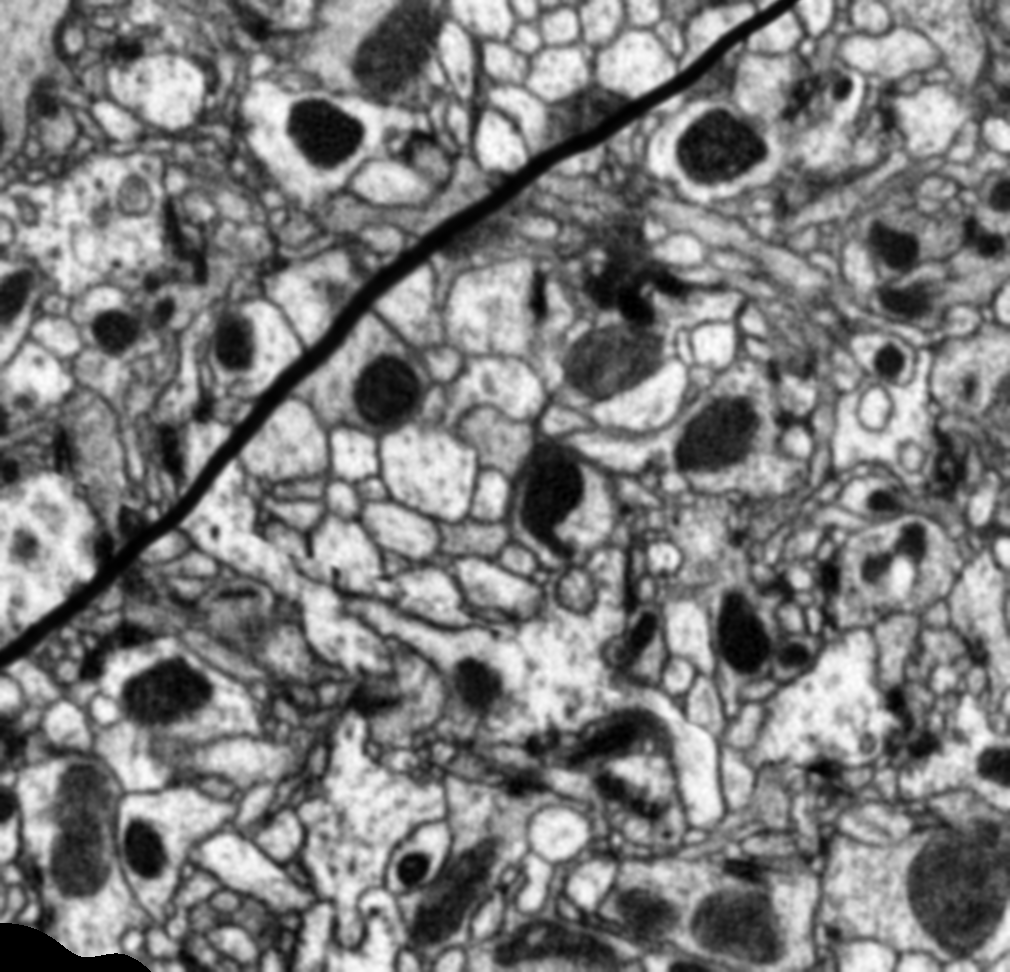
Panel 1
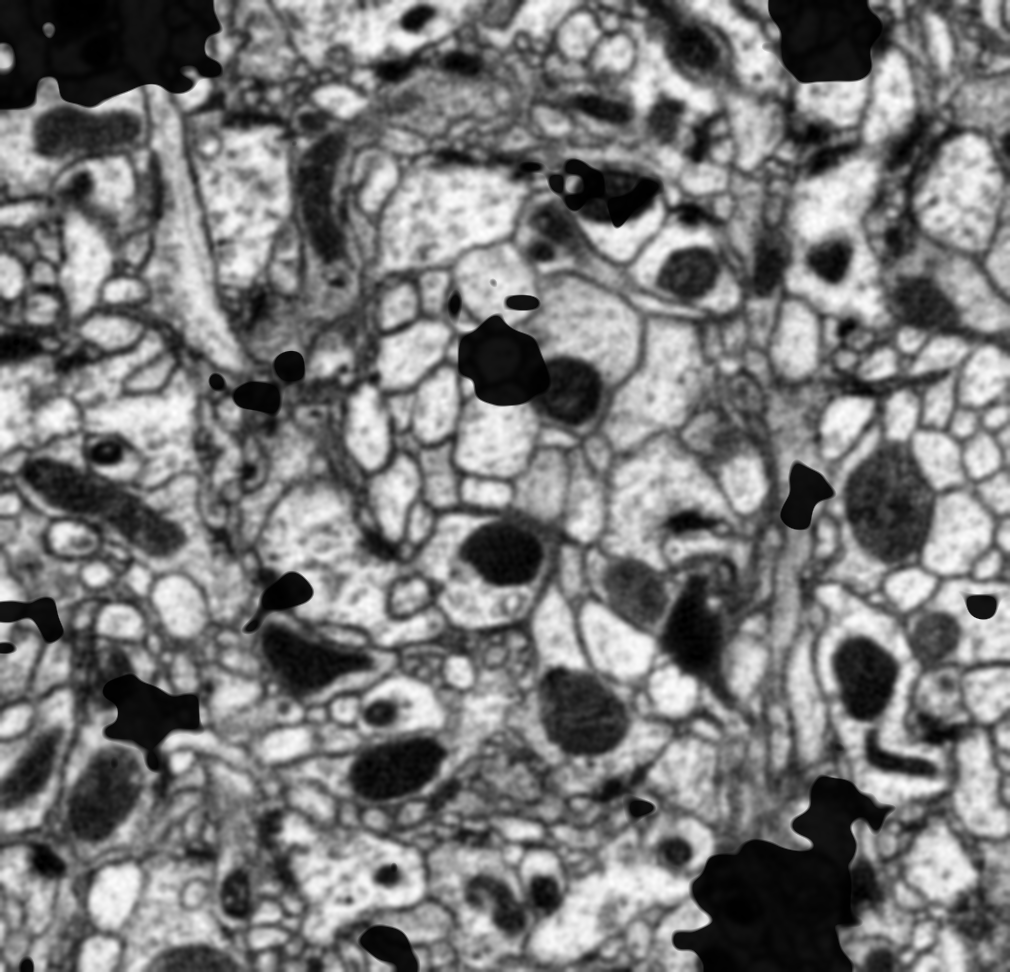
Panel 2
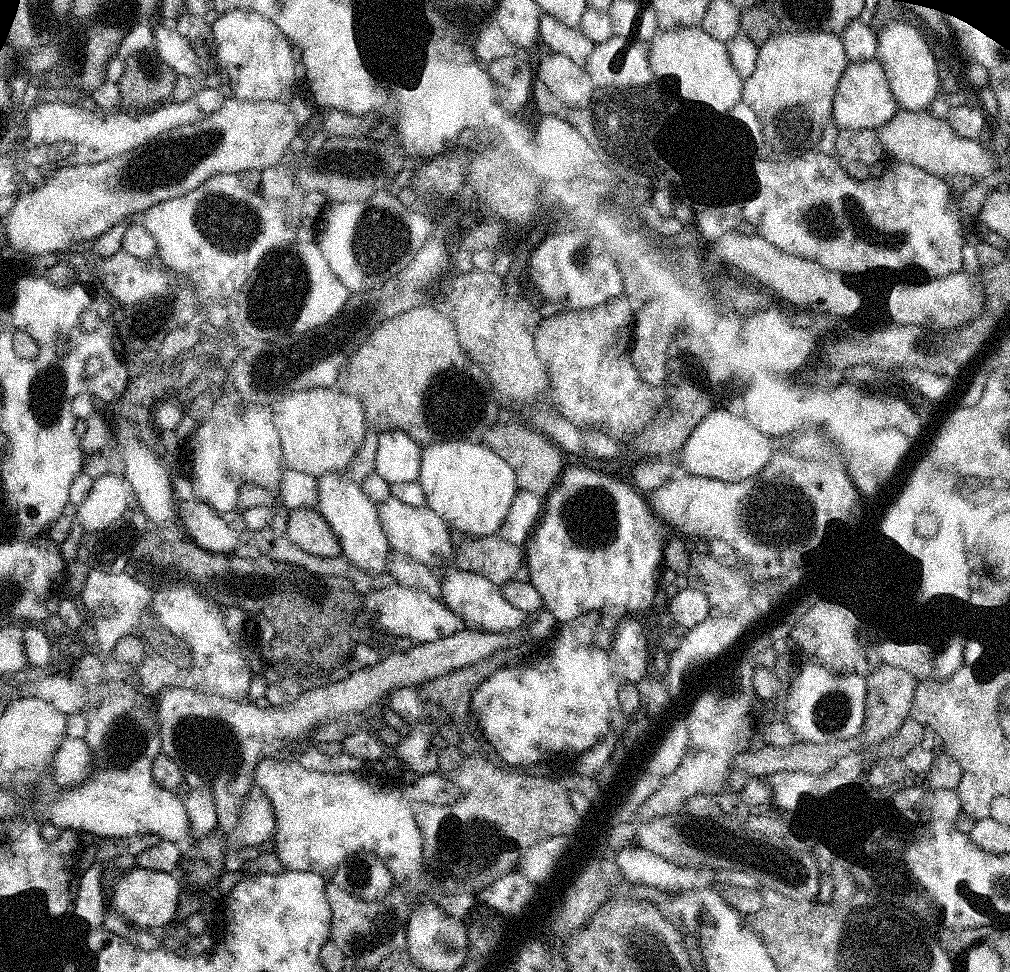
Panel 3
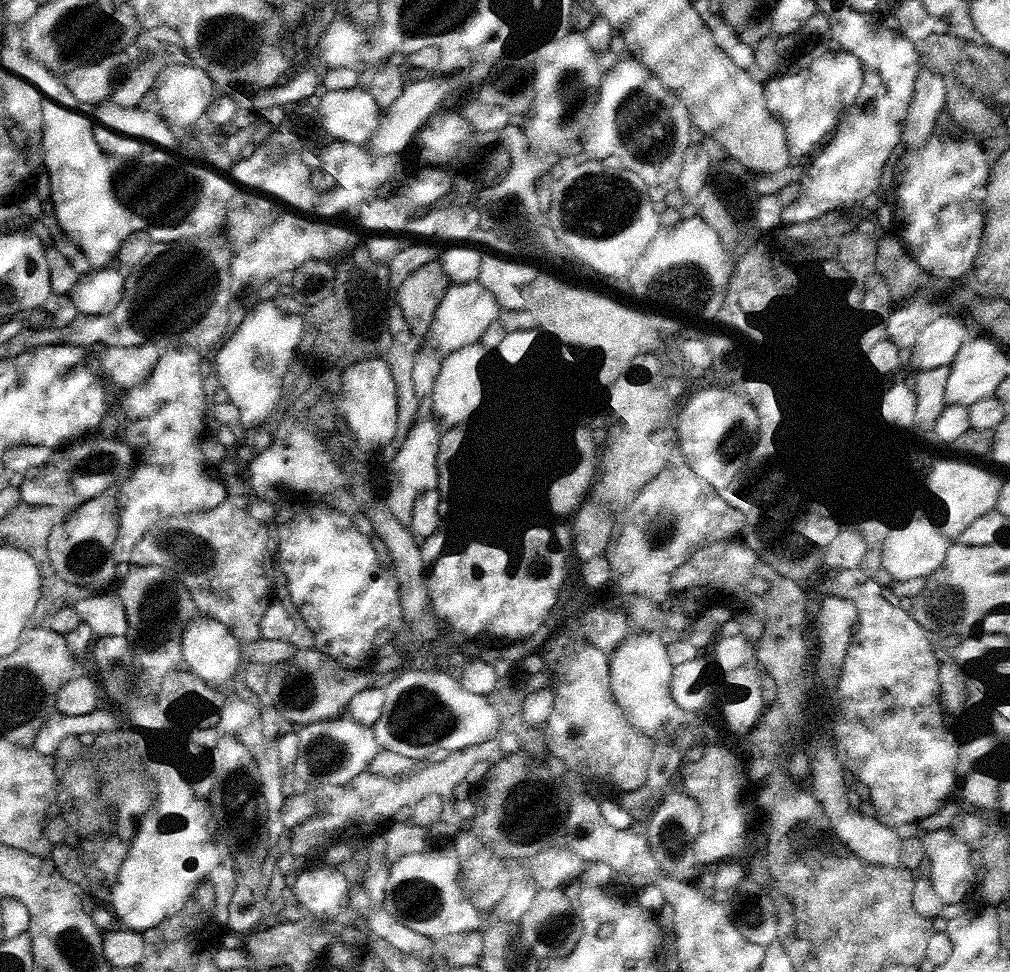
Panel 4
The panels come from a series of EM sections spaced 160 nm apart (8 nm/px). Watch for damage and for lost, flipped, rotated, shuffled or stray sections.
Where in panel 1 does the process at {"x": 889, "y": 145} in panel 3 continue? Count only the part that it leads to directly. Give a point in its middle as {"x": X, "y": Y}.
{"x": 892, "y": 55}

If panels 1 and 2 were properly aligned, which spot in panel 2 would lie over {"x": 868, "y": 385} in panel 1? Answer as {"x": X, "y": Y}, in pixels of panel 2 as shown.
{"x": 658, "y": 847}

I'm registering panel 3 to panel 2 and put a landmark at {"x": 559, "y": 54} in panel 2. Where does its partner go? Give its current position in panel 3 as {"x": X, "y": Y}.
{"x": 124, "y": 296}

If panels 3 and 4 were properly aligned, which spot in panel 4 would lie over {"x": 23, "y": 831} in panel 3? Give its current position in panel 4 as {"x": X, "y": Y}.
{"x": 39, "y": 137}

